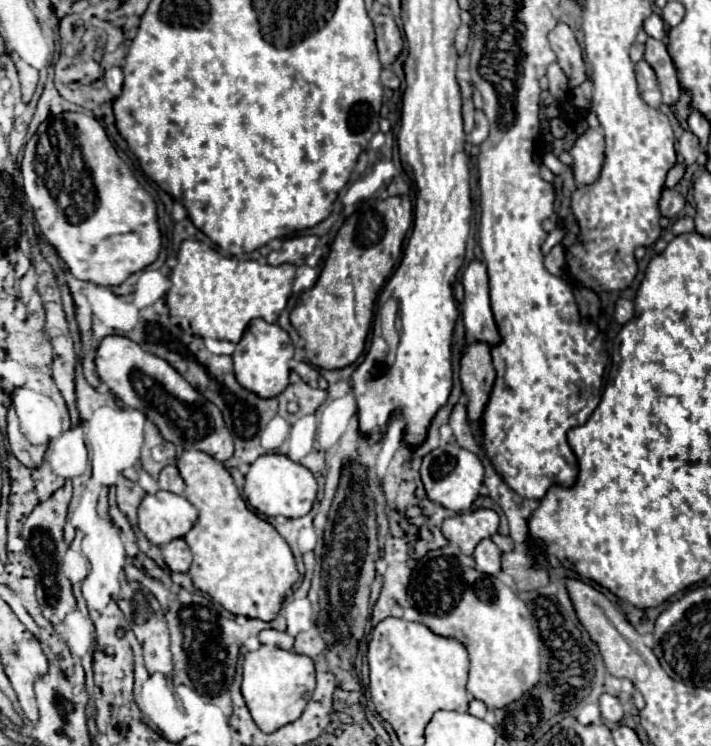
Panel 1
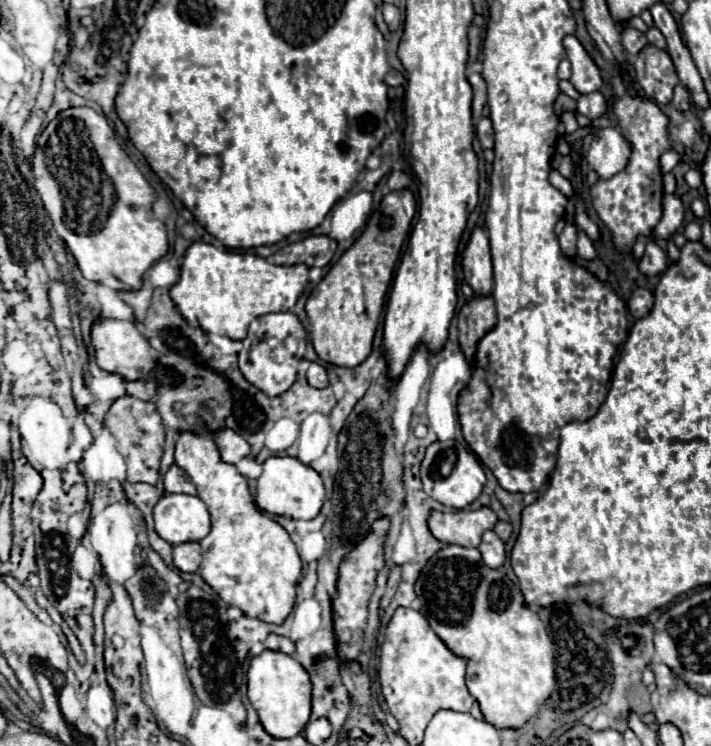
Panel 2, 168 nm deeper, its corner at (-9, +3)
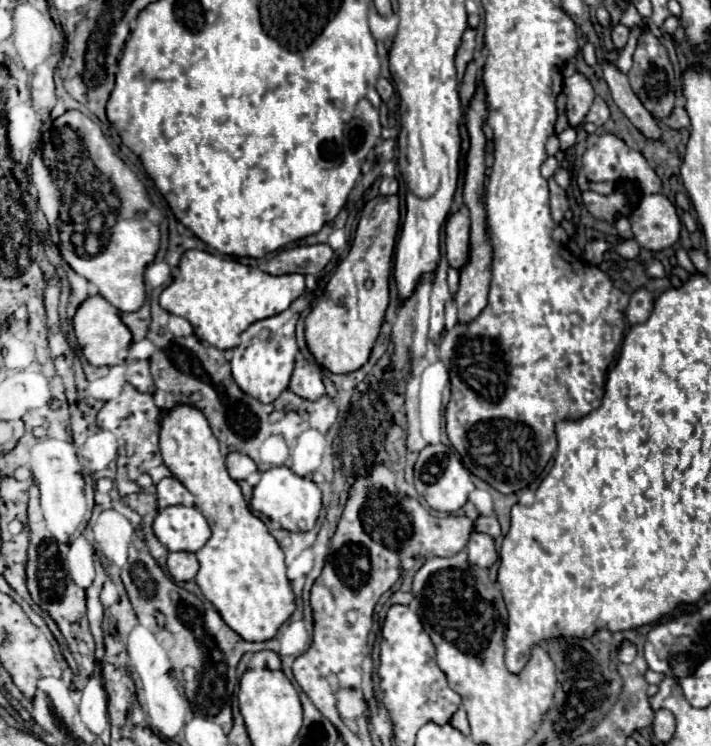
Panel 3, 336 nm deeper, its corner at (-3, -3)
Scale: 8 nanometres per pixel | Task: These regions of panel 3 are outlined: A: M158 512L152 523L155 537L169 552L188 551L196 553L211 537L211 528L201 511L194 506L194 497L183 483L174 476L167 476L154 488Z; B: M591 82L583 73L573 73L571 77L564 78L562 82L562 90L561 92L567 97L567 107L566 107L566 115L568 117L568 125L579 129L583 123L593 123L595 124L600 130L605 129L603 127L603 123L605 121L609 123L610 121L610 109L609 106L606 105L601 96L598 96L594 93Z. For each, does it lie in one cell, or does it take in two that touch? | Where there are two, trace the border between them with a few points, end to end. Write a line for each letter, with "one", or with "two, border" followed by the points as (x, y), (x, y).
A: two, border (193, 506), (171, 504), (158, 508)
B: two, border (597, 95), (584, 115), (584, 122)

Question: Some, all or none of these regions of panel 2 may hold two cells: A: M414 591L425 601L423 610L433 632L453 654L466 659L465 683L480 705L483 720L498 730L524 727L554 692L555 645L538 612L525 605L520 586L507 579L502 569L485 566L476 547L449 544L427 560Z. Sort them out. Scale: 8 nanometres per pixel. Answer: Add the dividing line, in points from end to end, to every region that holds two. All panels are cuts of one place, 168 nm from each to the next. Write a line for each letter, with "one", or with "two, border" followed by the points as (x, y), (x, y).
A: one

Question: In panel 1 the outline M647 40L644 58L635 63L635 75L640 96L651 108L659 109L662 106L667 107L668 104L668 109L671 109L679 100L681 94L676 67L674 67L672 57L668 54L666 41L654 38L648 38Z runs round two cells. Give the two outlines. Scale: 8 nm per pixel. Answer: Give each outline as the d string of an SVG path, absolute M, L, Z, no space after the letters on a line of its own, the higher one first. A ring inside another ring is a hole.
M648 38L645 44L644 61L650 64L659 82L661 100L664 107L671 109L680 98L680 85L676 67L668 54L666 41Z
M644 59L635 63L635 75L640 96L648 106L654 109L662 108L661 92L654 69Z

